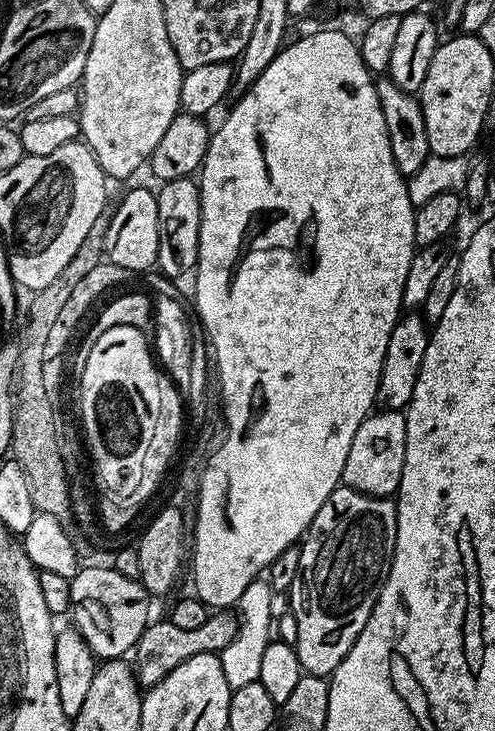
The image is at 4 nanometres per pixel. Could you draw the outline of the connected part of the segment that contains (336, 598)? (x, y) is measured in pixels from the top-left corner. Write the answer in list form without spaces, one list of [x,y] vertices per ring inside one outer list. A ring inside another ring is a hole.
[[[343,486],[334,489],[330,498],[322,502],[322,510],[314,514],[312,525],[304,533],[299,545],[298,574],[290,589],[290,611],[298,624],[298,638],[294,647],[298,662],[307,675],[331,677],[336,667],[346,658],[346,654],[350,654],[358,634],[362,634],[378,602],[384,579],[388,577],[397,530],[395,499],[387,496],[367,496]]]

